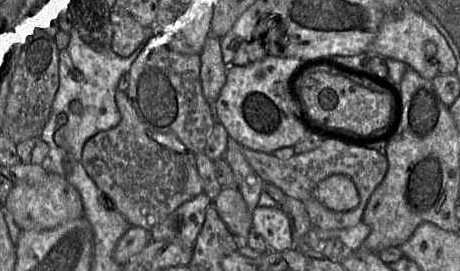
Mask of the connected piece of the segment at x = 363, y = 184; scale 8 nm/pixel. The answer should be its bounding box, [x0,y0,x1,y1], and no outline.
[242,139,388,230]

